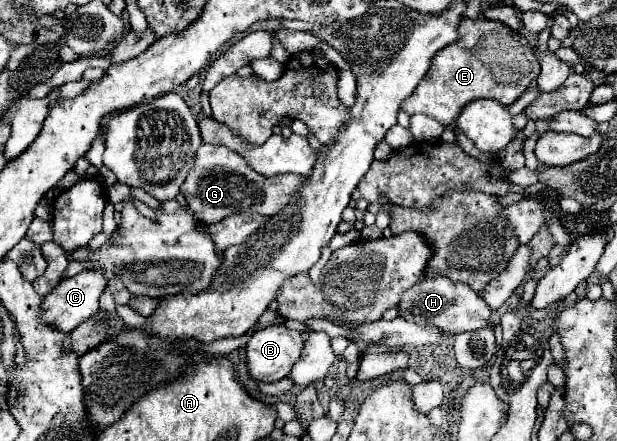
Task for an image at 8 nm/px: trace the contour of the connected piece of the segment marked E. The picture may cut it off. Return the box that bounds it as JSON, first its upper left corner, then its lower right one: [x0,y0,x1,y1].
[402,17,540,125]

